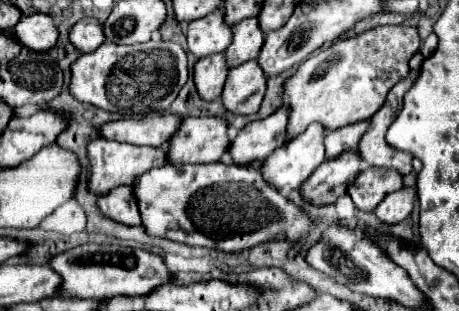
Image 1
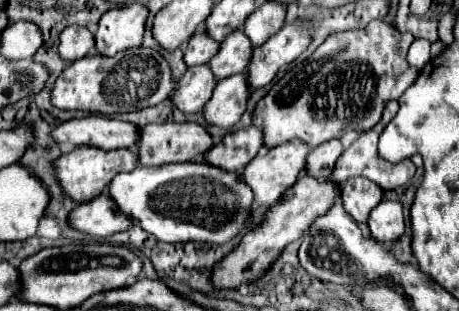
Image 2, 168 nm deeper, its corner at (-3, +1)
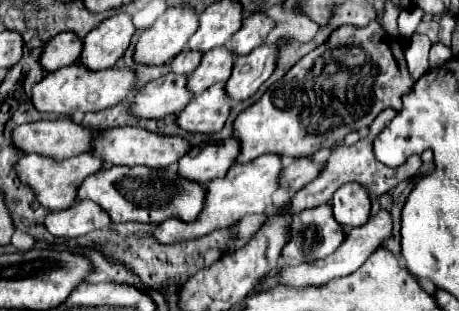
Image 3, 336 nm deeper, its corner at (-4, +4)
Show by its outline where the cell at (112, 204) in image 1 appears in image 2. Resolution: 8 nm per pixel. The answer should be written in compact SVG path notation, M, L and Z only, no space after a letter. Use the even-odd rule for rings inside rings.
M107 193L75 207L75 211L69 215L69 221L71 227L95 237L109 237L111 233L129 231L133 227L133 219L123 215Z

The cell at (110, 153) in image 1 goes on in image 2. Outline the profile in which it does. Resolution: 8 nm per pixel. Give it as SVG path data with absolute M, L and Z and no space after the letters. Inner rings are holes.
M75 147L71 153L61 155L55 161L55 171L61 181L65 193L69 193L75 201L85 203L99 197L111 183L111 179L119 173L133 171L139 165L139 155L133 149L111 149L103 151L99 147Z

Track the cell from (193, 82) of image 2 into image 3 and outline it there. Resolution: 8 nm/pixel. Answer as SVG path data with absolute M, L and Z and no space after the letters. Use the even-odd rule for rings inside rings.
M166 74L148 82L142 90L138 90L130 102L130 114L138 120L142 118L164 118L168 114L180 114L186 104L192 100L188 96L188 88L184 88L186 76Z

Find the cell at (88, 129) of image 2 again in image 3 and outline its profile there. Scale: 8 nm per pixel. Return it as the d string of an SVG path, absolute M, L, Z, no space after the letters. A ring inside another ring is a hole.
M40 120L40 122L30 122L14 128L12 144L16 150L24 154L40 154L60 162L60 160L84 154L84 144L88 144L88 136L92 136L92 130L82 128L74 120Z

